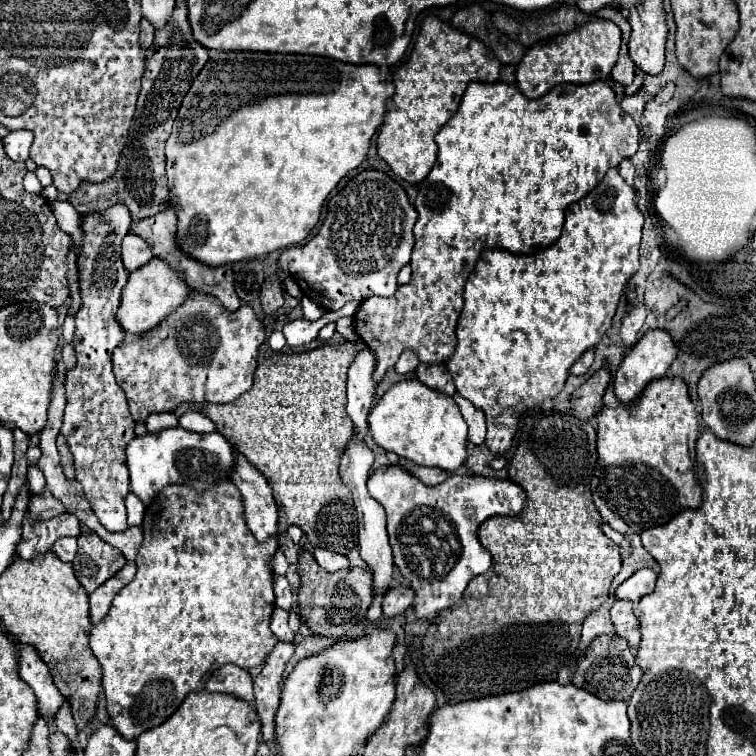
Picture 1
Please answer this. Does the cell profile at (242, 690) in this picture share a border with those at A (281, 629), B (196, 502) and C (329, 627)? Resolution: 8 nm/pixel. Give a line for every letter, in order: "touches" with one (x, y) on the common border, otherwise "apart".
A: apart
B: touches (222, 666)
C: apart

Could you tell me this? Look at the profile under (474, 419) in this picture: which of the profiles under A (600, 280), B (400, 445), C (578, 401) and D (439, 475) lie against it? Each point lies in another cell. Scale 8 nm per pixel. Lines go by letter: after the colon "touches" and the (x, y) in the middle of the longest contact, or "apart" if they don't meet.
A: touches (478, 408)
B: touches (462, 417)
C: apart
D: apart

